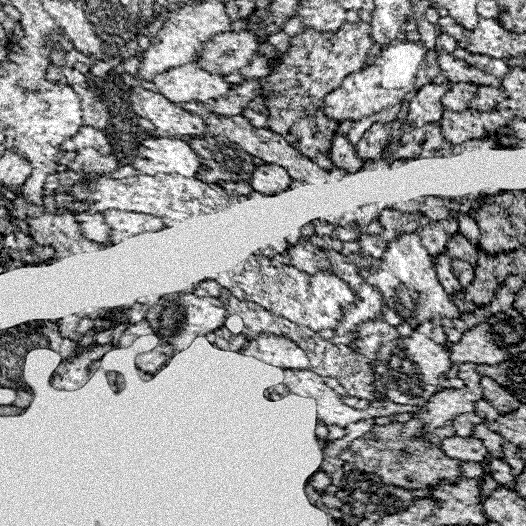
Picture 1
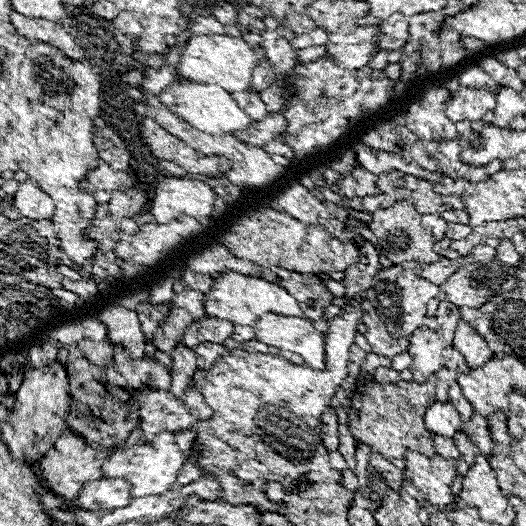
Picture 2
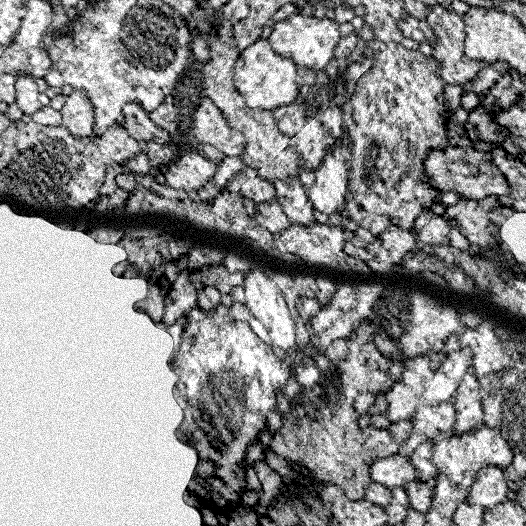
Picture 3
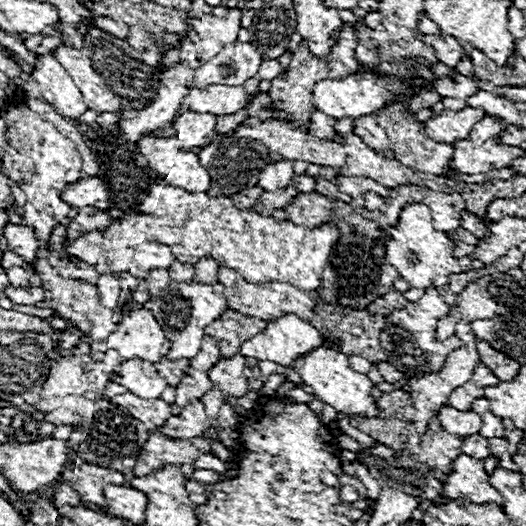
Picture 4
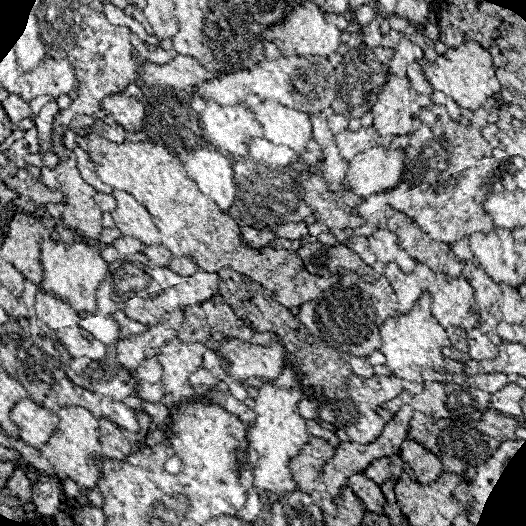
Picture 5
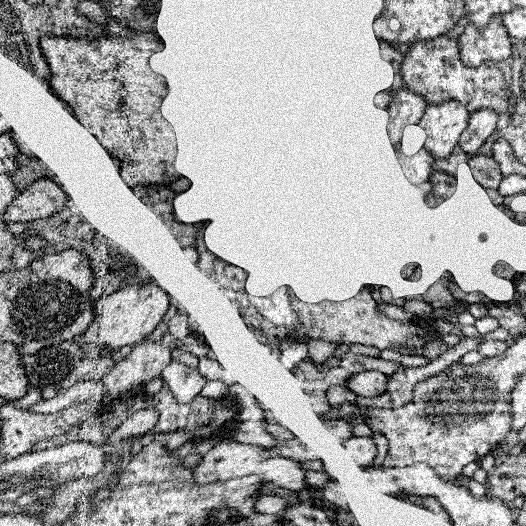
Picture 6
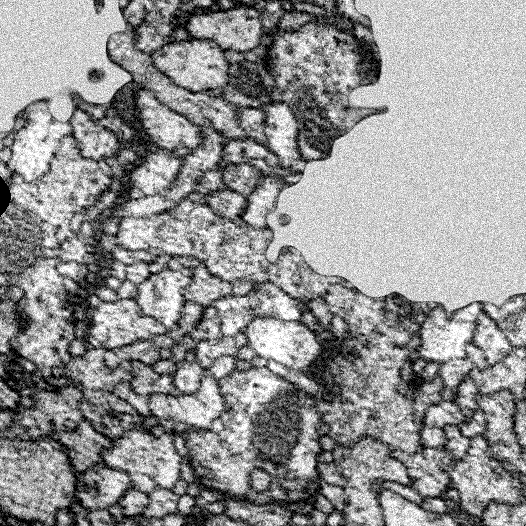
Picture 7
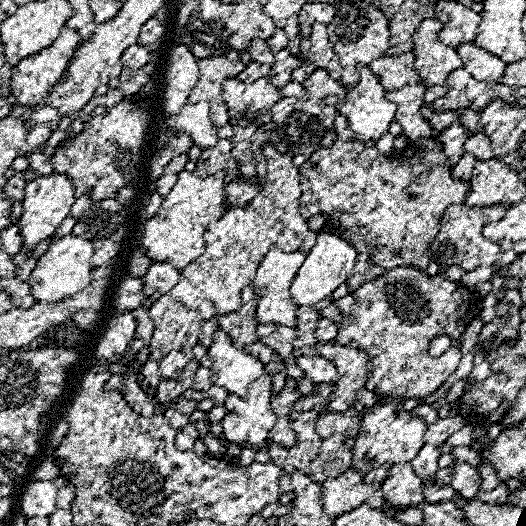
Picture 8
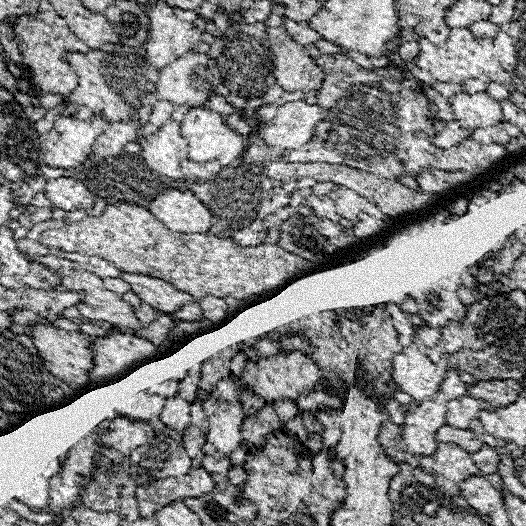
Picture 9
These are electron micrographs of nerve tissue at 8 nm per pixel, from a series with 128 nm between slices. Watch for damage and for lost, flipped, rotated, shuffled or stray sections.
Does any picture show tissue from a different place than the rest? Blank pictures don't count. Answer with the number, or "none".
6

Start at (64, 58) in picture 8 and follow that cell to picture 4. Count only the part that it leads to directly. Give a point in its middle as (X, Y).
(314, 22)

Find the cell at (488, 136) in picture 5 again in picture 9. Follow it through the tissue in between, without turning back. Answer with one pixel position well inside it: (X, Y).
(409, 50)

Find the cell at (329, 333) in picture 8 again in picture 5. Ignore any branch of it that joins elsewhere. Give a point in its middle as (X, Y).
(150, 373)

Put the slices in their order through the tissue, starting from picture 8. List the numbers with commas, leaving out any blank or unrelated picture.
8, 7, 3, 2, 1, 4, 5, 9

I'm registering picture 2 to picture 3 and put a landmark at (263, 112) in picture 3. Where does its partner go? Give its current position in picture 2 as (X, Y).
(216, 122)

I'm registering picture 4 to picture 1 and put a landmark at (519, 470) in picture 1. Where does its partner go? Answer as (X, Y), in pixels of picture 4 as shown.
(513, 442)

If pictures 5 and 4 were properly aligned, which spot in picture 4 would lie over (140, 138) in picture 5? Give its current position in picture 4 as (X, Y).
(109, 215)

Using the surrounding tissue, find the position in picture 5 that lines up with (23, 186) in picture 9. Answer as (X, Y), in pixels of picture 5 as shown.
(83, 88)

